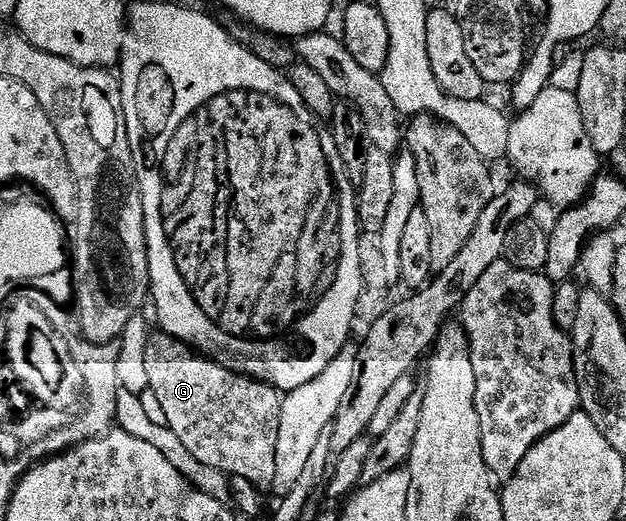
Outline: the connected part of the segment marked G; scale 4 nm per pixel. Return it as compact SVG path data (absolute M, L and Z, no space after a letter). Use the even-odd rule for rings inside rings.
M161 330L151 331L144 350L148 370L148 388L164 410L165 425L184 442L185 449L206 466L225 472L228 477L248 478L257 488L266 490L276 478L276 438L280 438L280 410L283 393L253 376L241 376L230 368L199 354L189 344Z

